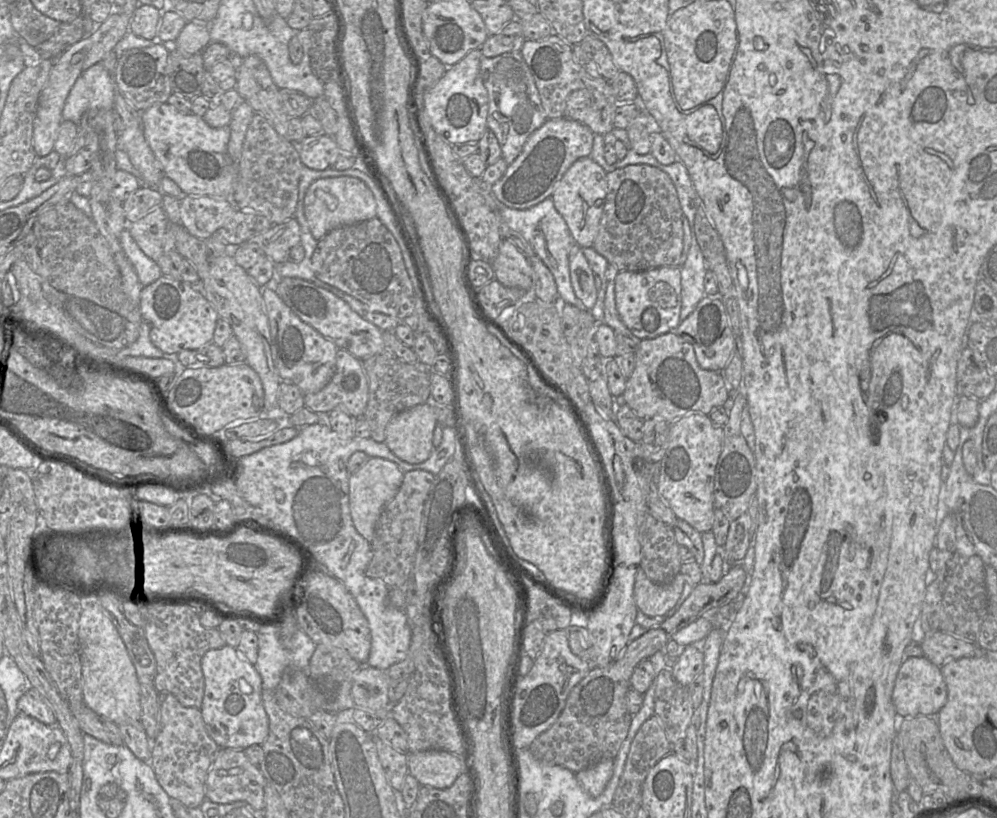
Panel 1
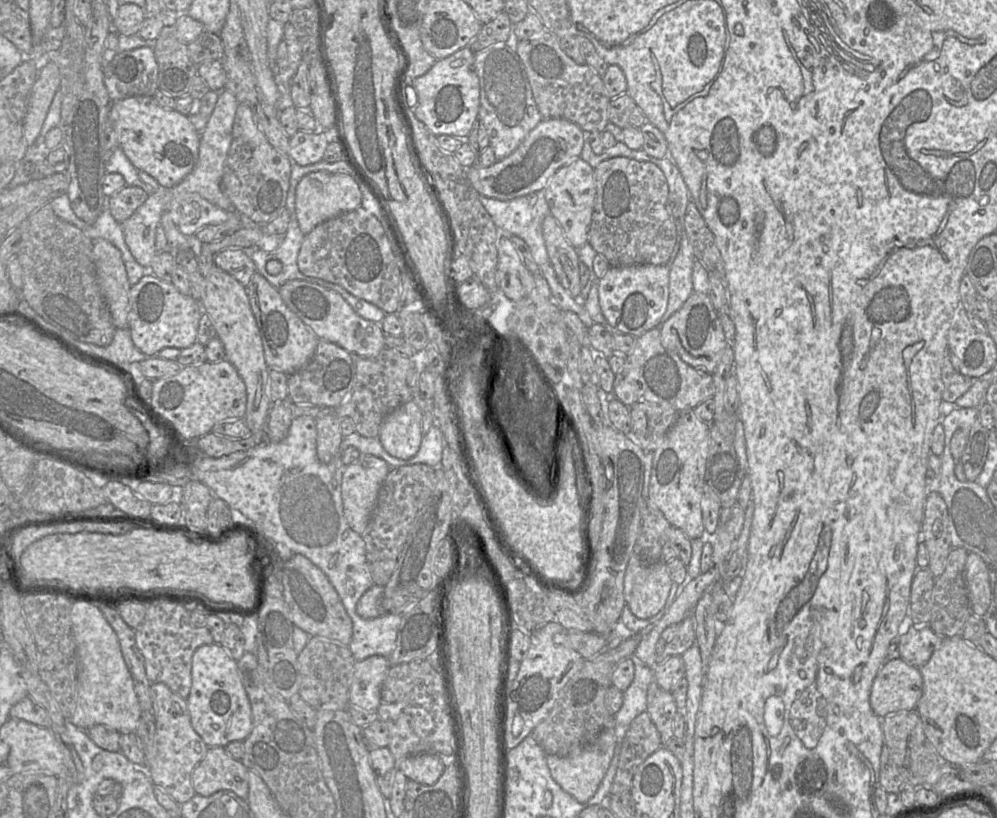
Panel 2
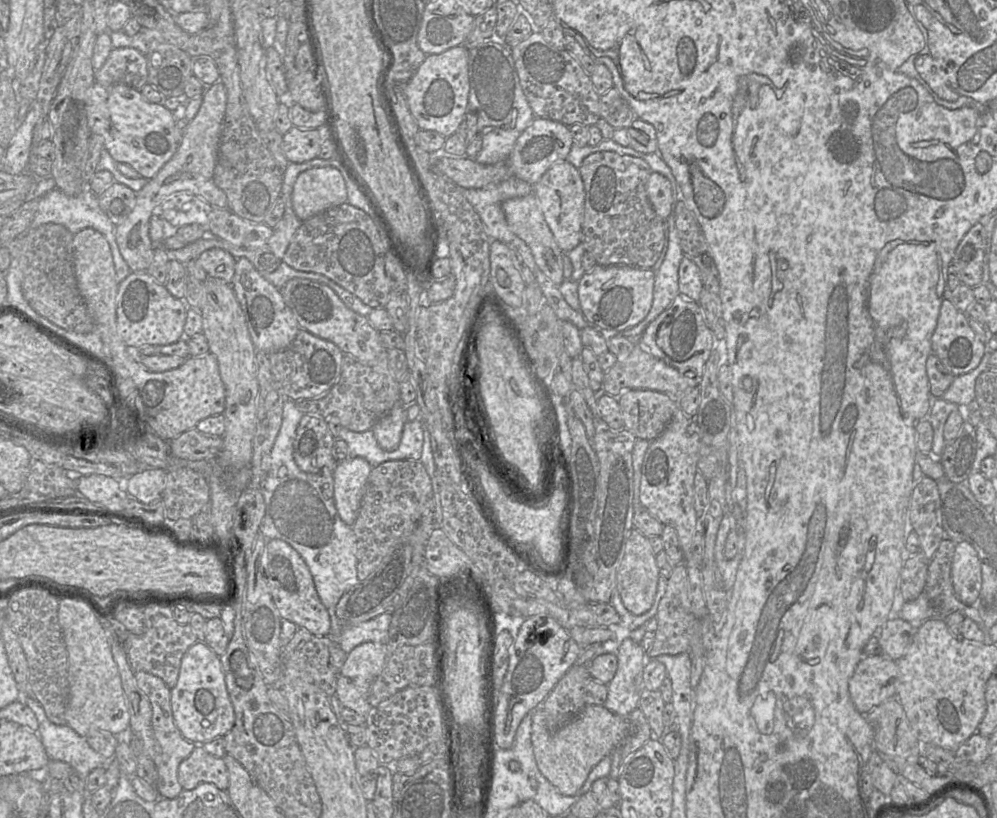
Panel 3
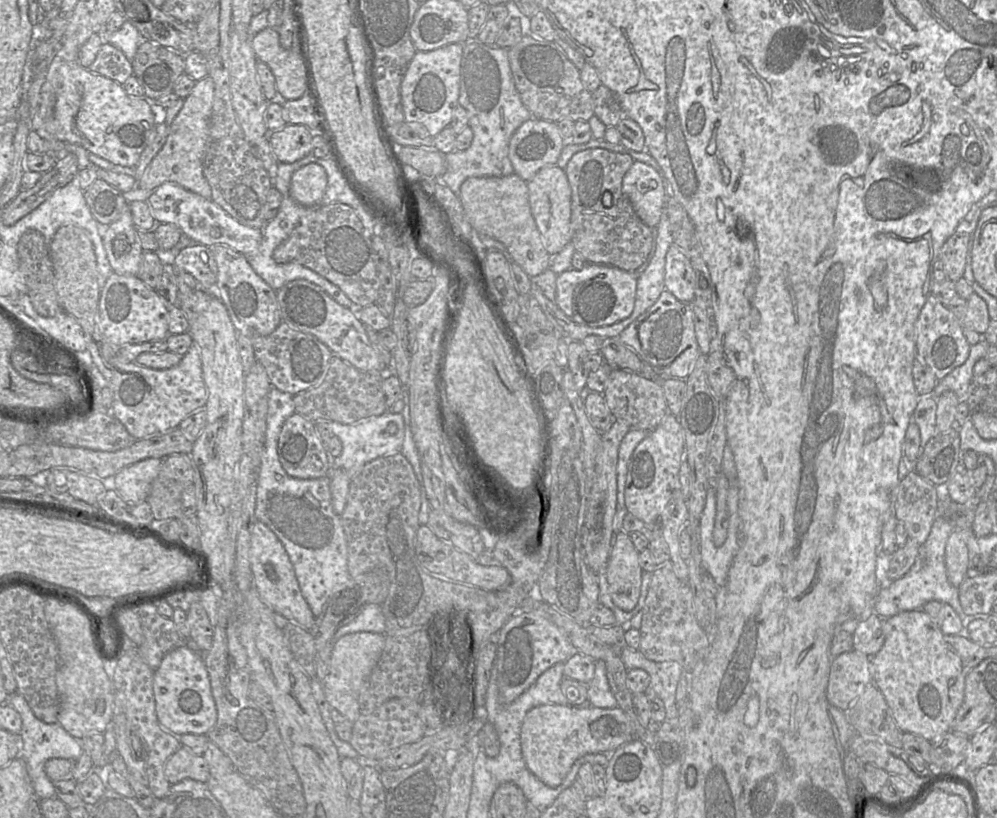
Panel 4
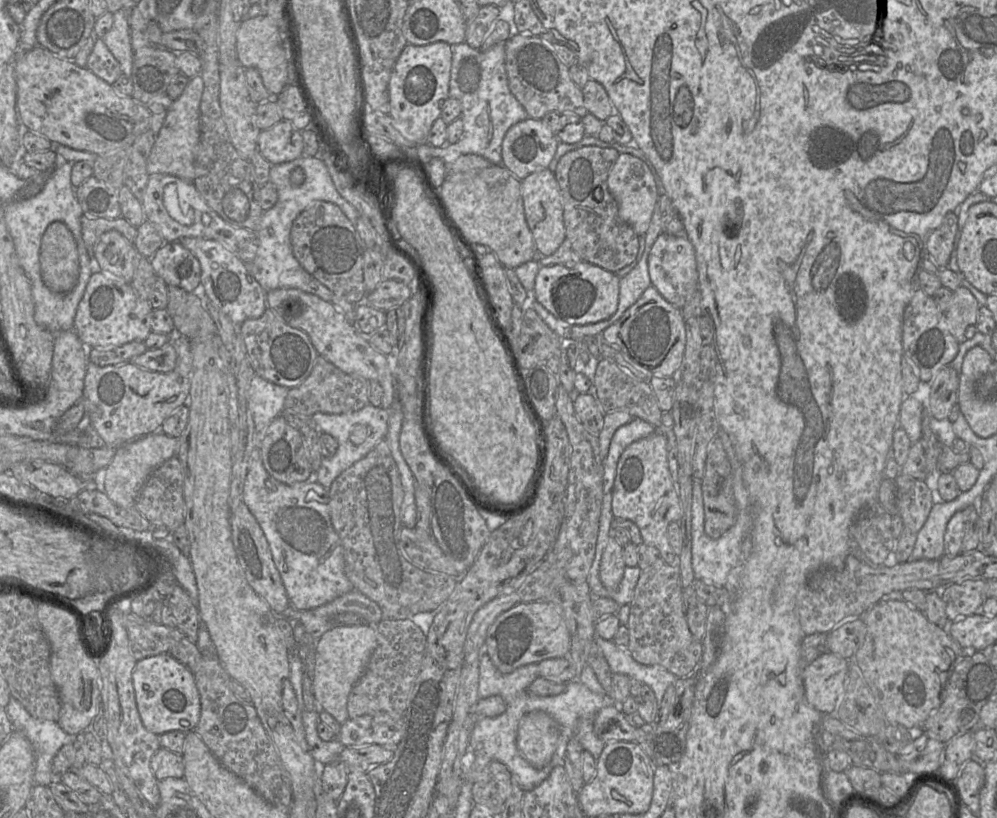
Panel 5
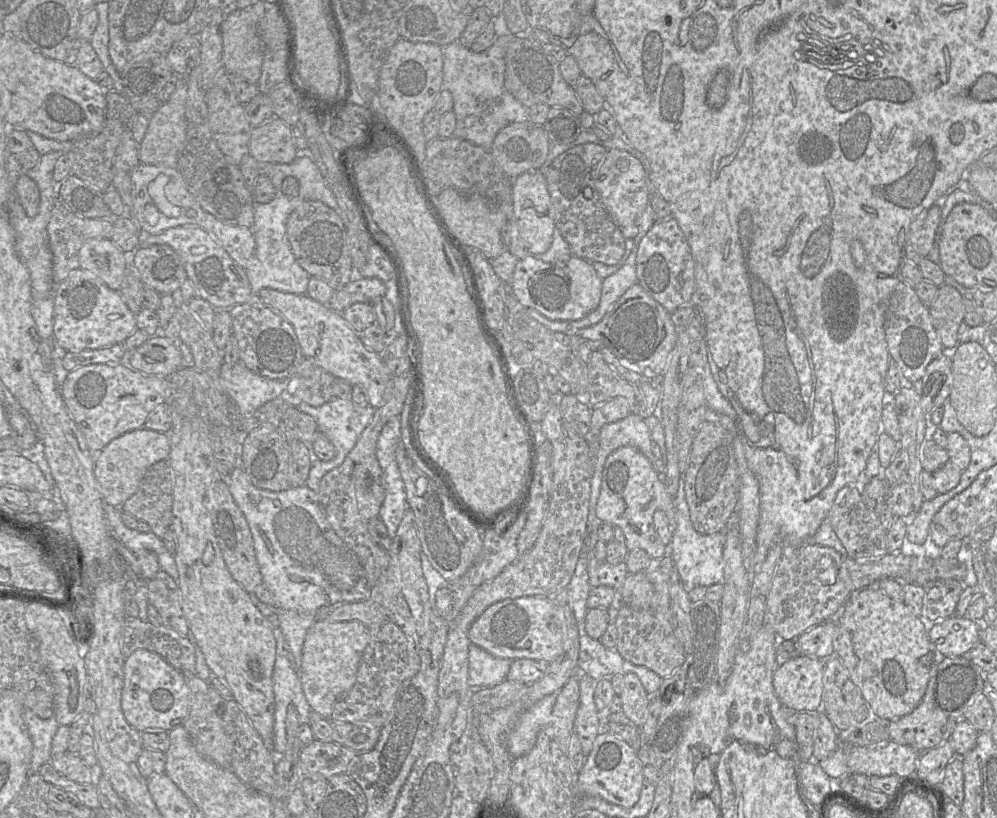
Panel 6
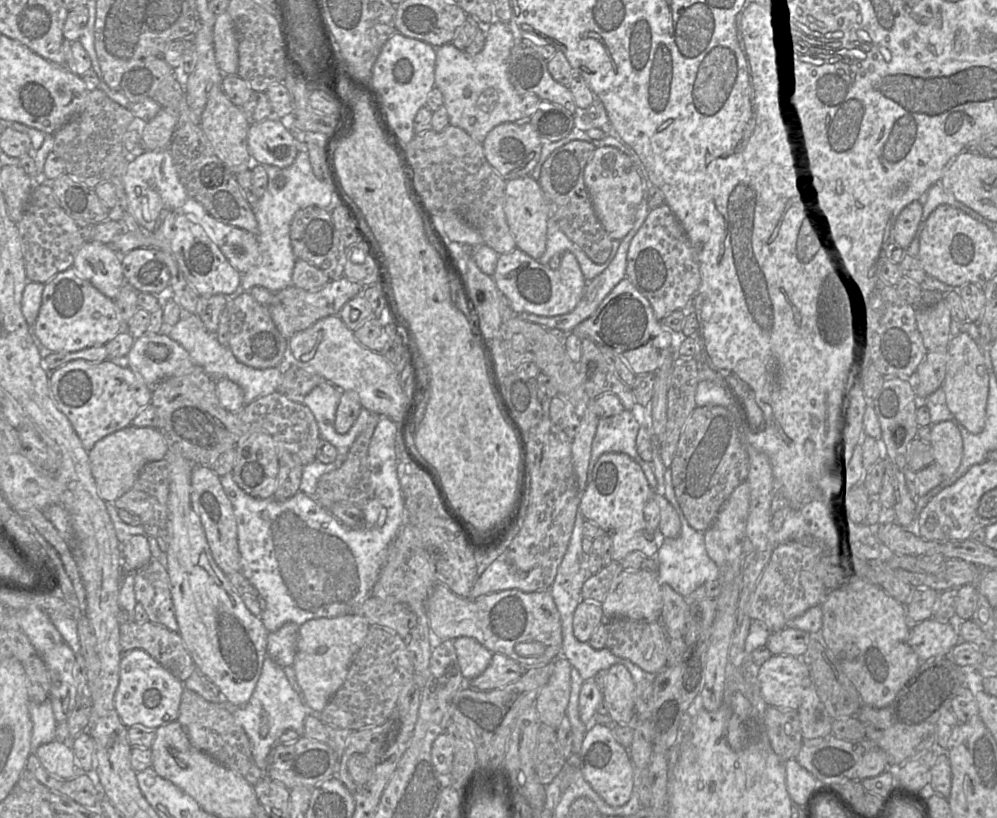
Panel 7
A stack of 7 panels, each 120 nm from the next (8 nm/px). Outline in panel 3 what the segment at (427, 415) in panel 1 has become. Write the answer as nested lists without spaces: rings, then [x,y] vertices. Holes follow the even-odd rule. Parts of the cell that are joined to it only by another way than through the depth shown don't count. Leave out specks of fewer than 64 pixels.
[[[398,402],[373,427],[379,446],[386,451],[394,451],[401,441],[404,425],[408,422],[407,405]]]

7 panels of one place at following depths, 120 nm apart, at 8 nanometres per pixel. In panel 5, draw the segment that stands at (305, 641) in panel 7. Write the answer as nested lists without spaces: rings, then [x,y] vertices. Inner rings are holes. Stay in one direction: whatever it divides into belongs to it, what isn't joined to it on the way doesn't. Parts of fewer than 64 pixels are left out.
[[[338,625],[326,631],[318,640],[312,680],[313,695],[322,711],[342,724],[350,719],[347,711],[348,696],[365,672],[377,646],[375,625]]]

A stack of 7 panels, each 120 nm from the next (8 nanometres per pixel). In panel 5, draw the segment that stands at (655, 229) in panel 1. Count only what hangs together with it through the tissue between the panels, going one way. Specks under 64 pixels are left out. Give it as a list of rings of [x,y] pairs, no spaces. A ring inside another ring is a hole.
[[[584,146],[569,151],[562,156],[554,172],[562,195],[566,239],[570,241],[572,250],[579,255],[582,261],[594,264],[612,273],[634,261],[639,261],[645,248],[644,236],[639,237],[634,229],[620,218],[618,204],[607,186],[609,172],[619,154],[613,148]]]

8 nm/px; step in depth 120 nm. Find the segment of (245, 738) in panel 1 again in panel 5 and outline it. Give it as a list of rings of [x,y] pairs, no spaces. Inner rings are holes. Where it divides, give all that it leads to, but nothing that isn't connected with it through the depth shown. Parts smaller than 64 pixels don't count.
[[[168,654],[151,656],[137,661],[132,674],[137,709],[144,727],[157,735],[170,731],[193,732],[200,719],[201,703],[194,674]]]

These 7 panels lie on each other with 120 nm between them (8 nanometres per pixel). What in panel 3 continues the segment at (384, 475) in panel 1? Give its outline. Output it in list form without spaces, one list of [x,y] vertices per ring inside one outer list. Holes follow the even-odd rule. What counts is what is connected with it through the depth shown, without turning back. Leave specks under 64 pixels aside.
[[[361,458],[340,461],[333,473],[334,501],[340,518],[351,527],[358,516],[371,464]]]

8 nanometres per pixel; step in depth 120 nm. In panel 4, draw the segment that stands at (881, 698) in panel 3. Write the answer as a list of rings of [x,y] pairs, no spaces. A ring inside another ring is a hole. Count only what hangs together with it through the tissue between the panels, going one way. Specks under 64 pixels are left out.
[[[855,651],[832,658],[826,688],[826,698],[832,706],[842,711],[848,709],[872,683],[869,660]]]

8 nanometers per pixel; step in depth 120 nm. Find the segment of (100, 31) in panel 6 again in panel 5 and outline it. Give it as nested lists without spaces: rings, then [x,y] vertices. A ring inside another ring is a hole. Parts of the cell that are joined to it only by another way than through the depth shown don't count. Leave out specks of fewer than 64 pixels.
[[[120,9],[113,14],[113,26],[102,37],[103,42],[119,62],[122,75],[130,76],[134,62],[134,50],[131,44],[129,9]]]

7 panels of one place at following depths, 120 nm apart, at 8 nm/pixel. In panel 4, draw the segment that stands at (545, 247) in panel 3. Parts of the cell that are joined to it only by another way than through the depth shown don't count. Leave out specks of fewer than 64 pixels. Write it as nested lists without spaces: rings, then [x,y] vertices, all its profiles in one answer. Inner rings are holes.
[[[515,173],[502,177],[470,177],[461,184],[458,196],[473,229],[479,235],[501,242],[509,260],[517,263],[530,277],[549,268],[554,256],[546,250],[532,215],[527,181]]]

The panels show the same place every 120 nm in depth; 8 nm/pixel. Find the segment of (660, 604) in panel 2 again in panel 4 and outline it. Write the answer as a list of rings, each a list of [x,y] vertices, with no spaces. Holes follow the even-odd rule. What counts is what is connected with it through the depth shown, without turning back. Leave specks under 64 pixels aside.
[[[625,531],[614,535],[606,577],[609,594],[614,603],[623,610],[633,610],[641,595],[643,569],[639,563],[639,551]]]

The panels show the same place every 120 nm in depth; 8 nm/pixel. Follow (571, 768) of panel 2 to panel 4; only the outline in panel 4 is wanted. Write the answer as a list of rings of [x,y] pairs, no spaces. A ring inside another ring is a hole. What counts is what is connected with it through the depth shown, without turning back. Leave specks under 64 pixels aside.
[[[544,704],[526,714],[520,739],[527,767],[547,785],[559,787],[581,757],[594,753],[613,753],[638,738],[629,717],[620,707]]]

